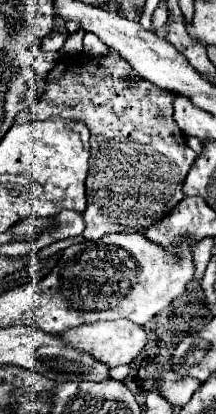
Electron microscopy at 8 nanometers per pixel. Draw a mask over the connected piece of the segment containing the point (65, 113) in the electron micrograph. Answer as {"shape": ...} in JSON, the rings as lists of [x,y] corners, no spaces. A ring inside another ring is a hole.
{"shape":[[[110,52],[108,56],[88,56],[76,54],[62,58],[48,74],[46,92],[40,102],[18,114],[16,122],[30,122],[30,120],[44,120],[48,116],[58,116],[64,120],[80,120],[90,130],[90,170],[86,178],[86,196],[88,208],[82,214],[86,228],[82,236],[86,240],[96,242],[98,238],[114,232],[140,232],[150,228],[154,222],[170,214],[170,210],[184,198],[182,182],[190,166],[196,160],[196,152],[188,148],[186,136],[182,142],[182,130],[172,118],[172,92],[164,92],[146,80],[128,82],[124,76],[136,74],[132,66],[118,54]]]}

